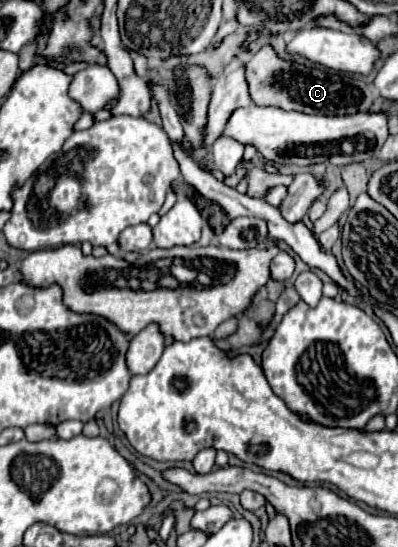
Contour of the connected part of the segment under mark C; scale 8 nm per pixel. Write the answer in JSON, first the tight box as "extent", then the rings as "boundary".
{"extent":[246,44,372,116],"boundary":[[[264,44],[246,60],[246,82],[250,98],[256,106],[274,106],[280,110],[296,110],[304,114],[344,116],[370,110],[372,92],[370,86],[354,74],[310,68],[298,62],[284,60],[270,44]]]}

